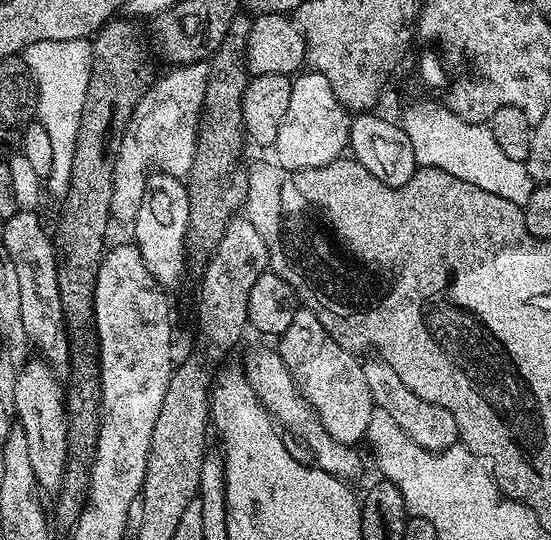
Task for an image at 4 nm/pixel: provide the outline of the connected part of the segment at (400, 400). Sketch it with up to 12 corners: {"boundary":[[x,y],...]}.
{"boundary":[[365,361],[375,409],[387,412],[414,444],[451,450],[454,416],[414,396],[398,372]]}

